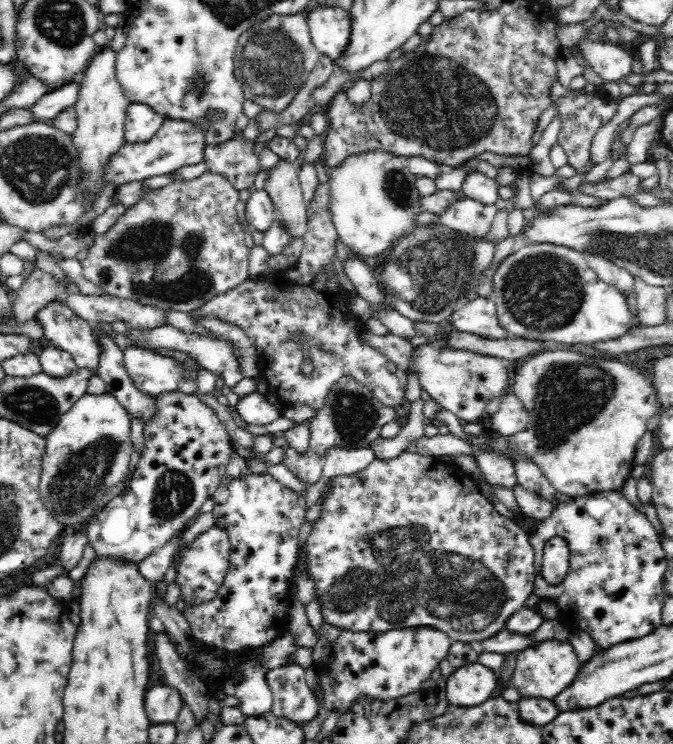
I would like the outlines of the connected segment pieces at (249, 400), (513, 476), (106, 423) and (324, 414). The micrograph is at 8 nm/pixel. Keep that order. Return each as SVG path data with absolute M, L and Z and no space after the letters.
M258 391L241 397L236 405L236 410L246 423L256 426L272 424L281 416L279 409L272 405L271 395Z
M473 448L473 454L486 482L504 489L513 490L519 484L515 466L510 459L496 453Z
M86 393L75 402L58 421L58 425L45 437L45 452L40 462L40 484L38 497L46 511L62 526L77 526L93 517L103 496L112 486L119 484L126 476L131 455L131 414L110 393L91 395Z
M347 375L338 379L325 398L325 405L316 412L317 414L310 419L310 452L320 458L334 447L354 450L371 448L372 442L380 438L382 427L396 419L394 407L376 400L370 390Z

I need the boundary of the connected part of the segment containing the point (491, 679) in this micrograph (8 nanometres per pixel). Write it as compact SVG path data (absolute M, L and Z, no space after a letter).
M476 660L457 668L445 678L444 685L450 704L473 707L492 698L498 681L498 672Z

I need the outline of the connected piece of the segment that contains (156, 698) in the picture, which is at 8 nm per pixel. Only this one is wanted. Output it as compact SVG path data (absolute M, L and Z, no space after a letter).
M167 683L149 687L145 696L145 709L151 724L173 723L183 709L179 690Z

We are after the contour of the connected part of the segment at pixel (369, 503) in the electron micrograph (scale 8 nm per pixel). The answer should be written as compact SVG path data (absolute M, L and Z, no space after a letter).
M404 451L396 458L373 460L362 472L334 477L328 480L323 492L323 508L319 519L311 526L306 540L307 566L315 582L315 592L321 598L323 620L334 626L348 628L354 632L386 632L390 629L410 627L434 627L445 632L452 641L479 645L504 629L508 619L524 608L526 600L533 594L534 581L539 578L534 566L535 552L529 534L513 519L498 513L488 499L480 493L476 480L465 473L456 462L445 461L441 456L430 457Z

